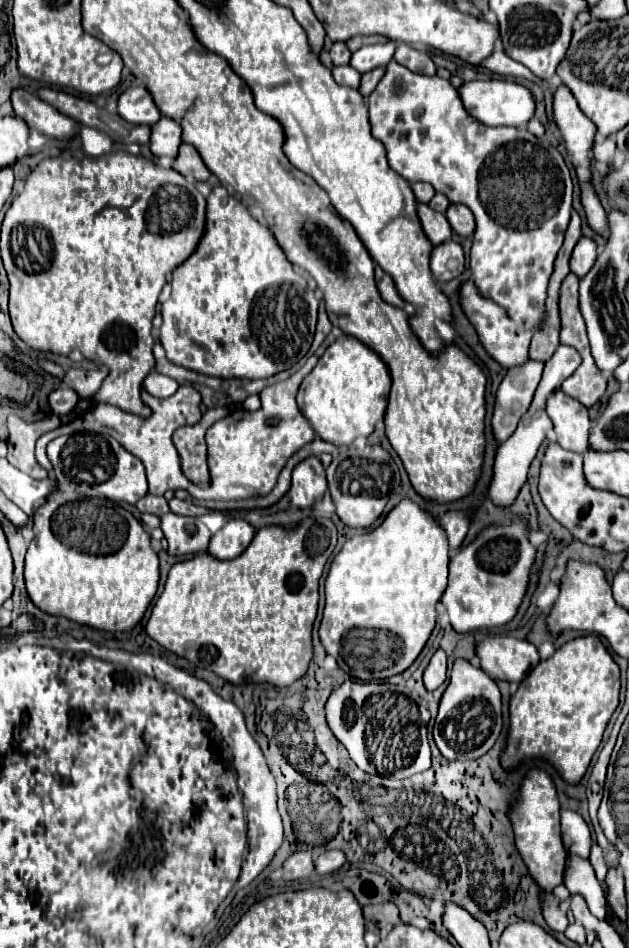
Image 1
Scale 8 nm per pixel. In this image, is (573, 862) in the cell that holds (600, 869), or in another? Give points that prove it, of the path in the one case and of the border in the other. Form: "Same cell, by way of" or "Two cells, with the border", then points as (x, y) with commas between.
Two cells, with the border (589, 860), (591, 862), (591, 865), (593, 866), (595, 877), (597, 878), (597, 881), (599, 881), (599, 883), (601, 884), (605, 899), (607, 900)

